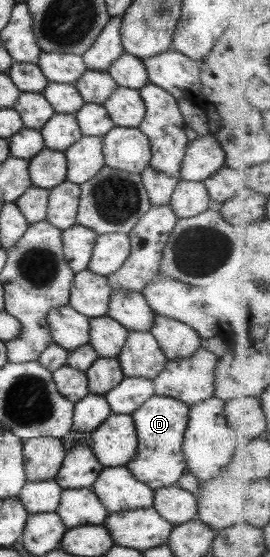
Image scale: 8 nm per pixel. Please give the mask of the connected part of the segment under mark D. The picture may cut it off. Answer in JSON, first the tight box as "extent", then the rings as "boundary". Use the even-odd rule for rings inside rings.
{"extent":[126,394,189,491],"boundary":[[[155,394],[130,414],[136,431],[137,451],[126,467],[137,481],[152,491],[159,487],[175,485],[185,471],[181,446],[188,414],[189,408],[183,402]]]}

